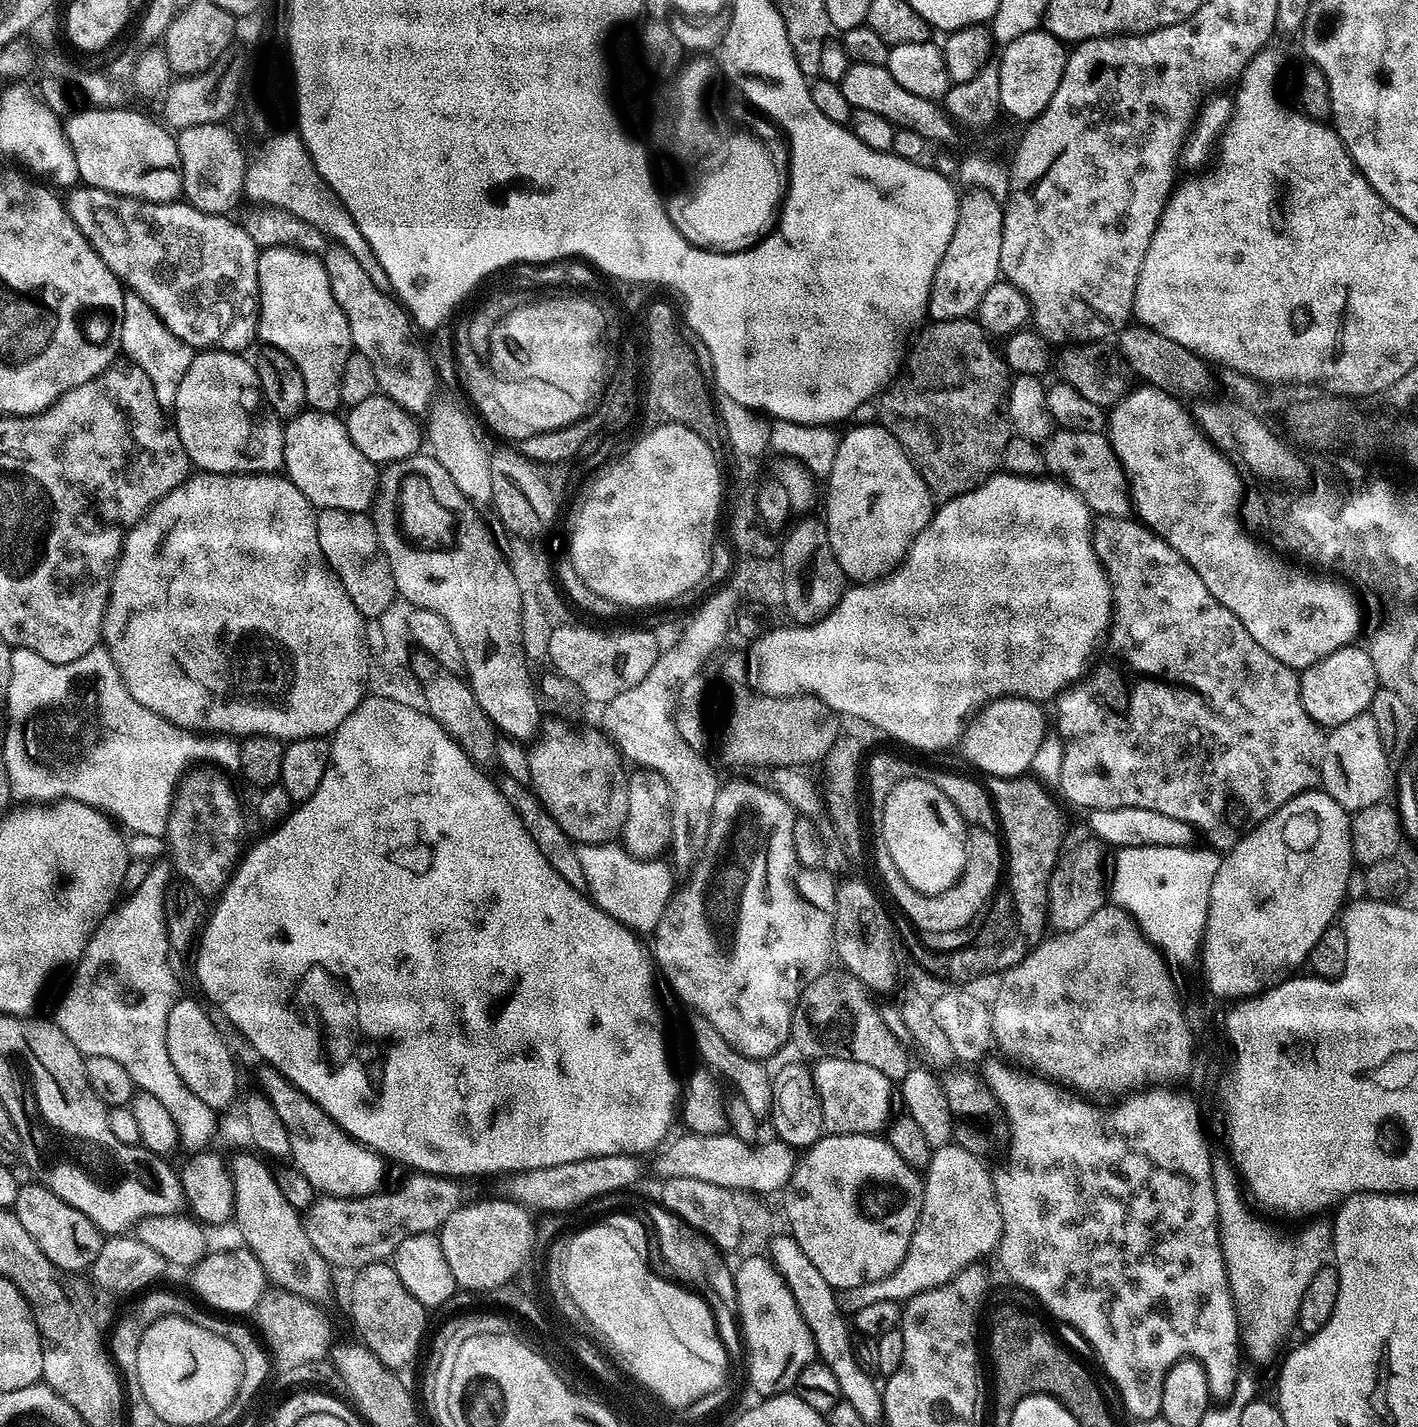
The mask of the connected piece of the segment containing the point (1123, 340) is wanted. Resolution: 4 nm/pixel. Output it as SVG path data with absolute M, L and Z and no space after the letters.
M1129 326L1124 329L1123 332L1119 333L1118 341L1120 340L1120 345L1118 345L1118 351L1121 356L1123 356L1124 361L1128 364L1128 368L1137 377L1140 376L1145 385L1160 388L1164 392L1169 392L1171 396L1177 398L1185 398L1184 396L1195 397L1197 394L1195 392L1200 392L1208 384L1208 368L1203 364L1205 361L1201 359L1195 351L1187 348L1186 346L1178 346L1178 342L1174 342L1171 338L1165 338L1163 334L1158 334L1153 330L1153 328L1146 328L1143 326Z

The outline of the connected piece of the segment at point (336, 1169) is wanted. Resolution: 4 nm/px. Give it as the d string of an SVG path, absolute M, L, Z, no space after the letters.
M261 1063L256 1072L259 1091L274 1106L282 1126L290 1134L290 1157L295 1171L305 1176L317 1193L326 1196L368 1196L377 1191L384 1180L386 1161L383 1156L357 1143L332 1121L302 1090L298 1090L285 1076L270 1065Z

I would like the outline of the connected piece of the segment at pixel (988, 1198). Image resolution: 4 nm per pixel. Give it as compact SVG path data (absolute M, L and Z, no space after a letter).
M955 1142L935 1149L928 1163L924 1178L922 1214L916 1223L906 1258L886 1278L866 1282L862 1286L843 1289L839 1293L840 1308L846 1314L862 1310L874 1302L906 1302L923 1292L933 1291L943 1284L951 1284L963 1268L983 1261L997 1251L1004 1222L996 1201L993 1173L981 1157L970 1154Z

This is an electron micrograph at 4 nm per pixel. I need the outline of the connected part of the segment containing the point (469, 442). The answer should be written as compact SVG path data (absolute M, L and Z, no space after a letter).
M437 403L431 409L426 424L426 440L432 443L431 451L436 460L446 466L446 474L454 478L454 486L462 490L462 494L475 506L491 505L492 483L490 482L490 452L480 448L480 440L476 437L476 428L472 420L460 408L452 404Z

